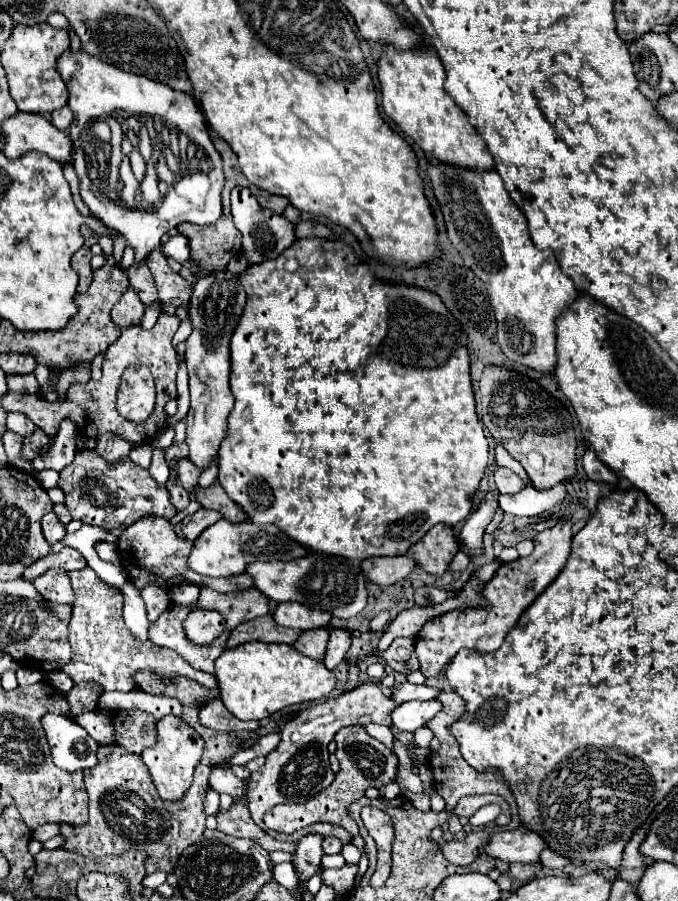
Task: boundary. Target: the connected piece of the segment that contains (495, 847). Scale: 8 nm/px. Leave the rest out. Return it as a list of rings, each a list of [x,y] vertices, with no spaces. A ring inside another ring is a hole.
[[[519,827],[515,831],[501,831],[493,835],[481,851],[507,863],[539,863],[543,849],[545,841],[539,837],[539,833]]]

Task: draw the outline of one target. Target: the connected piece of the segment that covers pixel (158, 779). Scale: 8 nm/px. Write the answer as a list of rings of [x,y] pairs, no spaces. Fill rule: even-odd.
[[[175,715],[161,717],[155,723],[155,729],[157,729],[157,741],[153,747],[147,747],[141,753],[141,757],[151,771],[159,797],[165,801],[177,801],[183,797],[183,793],[189,789],[193,781],[193,771],[199,765],[201,753],[203,753],[203,737],[191,725],[187,725],[181,717],[175,717]]]

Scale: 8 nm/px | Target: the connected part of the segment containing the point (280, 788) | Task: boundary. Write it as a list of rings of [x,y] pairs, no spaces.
[[[367,683],[335,699],[299,711],[297,717],[283,727],[281,745],[267,755],[265,765],[259,771],[255,771],[247,783],[249,811],[253,821],[274,838],[287,841],[287,834],[273,831],[263,823],[263,815],[269,809],[273,809],[277,803],[293,801],[293,797],[301,795],[301,791],[319,791],[319,785],[331,785],[335,773],[329,767],[327,745],[335,737],[335,733],[347,725],[355,725],[357,721],[363,721],[363,725],[377,723],[377,725],[391,727],[393,709],[395,709],[395,701],[383,695],[377,685]]]

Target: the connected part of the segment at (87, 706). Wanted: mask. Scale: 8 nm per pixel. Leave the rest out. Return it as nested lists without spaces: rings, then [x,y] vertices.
[[[77,683],[67,693],[67,701],[71,705],[73,715],[81,715],[85,711],[97,711],[99,709],[99,695],[103,693],[101,685],[95,683]]]

